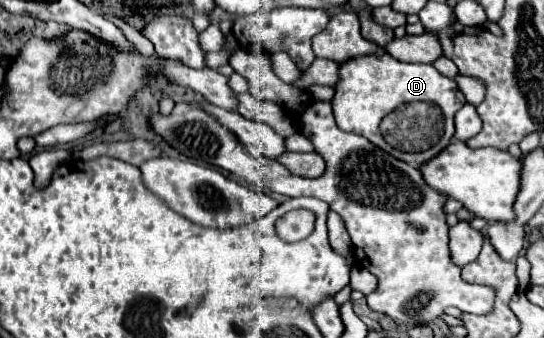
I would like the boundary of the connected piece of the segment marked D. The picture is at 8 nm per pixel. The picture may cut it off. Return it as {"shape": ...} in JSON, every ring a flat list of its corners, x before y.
{"shape":[[386,52,342,64,334,90,332,110,342,130,362,134,378,148,414,166,430,160,450,144,456,110,466,102,456,82,440,74,432,64,400,62]]}

